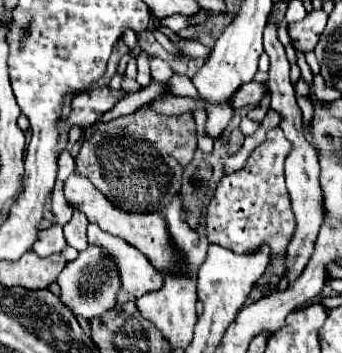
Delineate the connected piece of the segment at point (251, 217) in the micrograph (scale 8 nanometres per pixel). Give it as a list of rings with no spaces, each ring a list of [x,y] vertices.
[[[280,126],[268,130],[266,140],[250,154],[244,170],[220,180],[206,210],[206,238],[210,244],[230,248],[236,254],[248,254],[260,250],[262,246],[270,246],[270,264],[254,286],[254,290],[262,294],[270,290],[270,282],[274,278],[280,280],[288,272],[286,254],[296,230],[296,218],[284,182],[284,162],[290,150],[292,142],[284,136]]]

